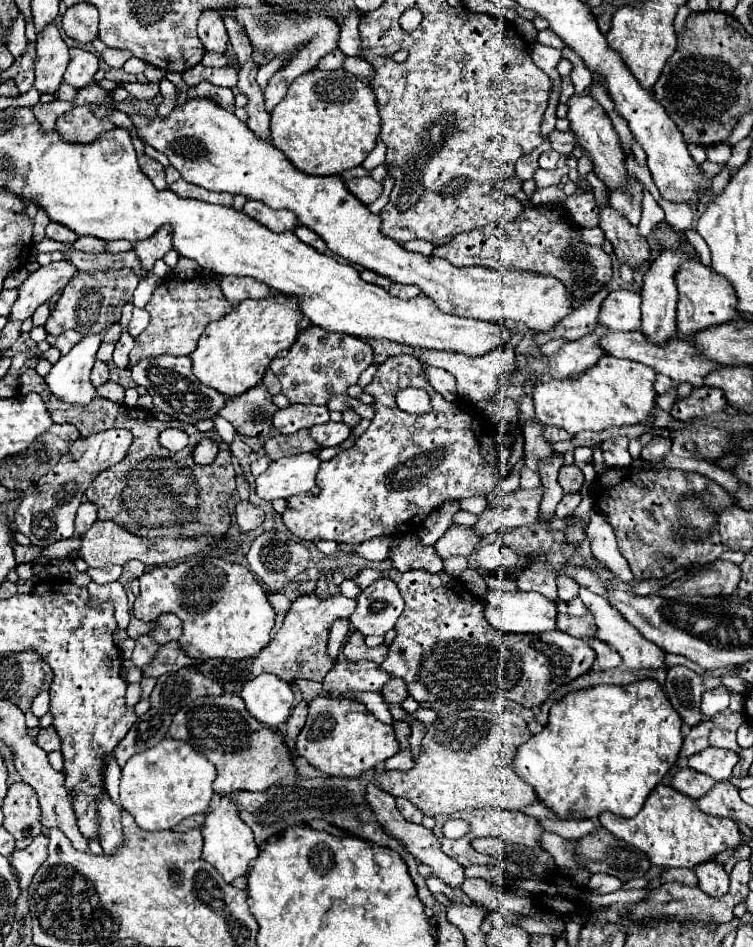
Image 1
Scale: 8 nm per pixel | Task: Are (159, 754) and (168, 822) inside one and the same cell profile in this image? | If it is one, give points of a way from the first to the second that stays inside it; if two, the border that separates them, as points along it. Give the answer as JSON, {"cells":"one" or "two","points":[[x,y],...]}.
{"cells":"one","points":[[158,790]]}

